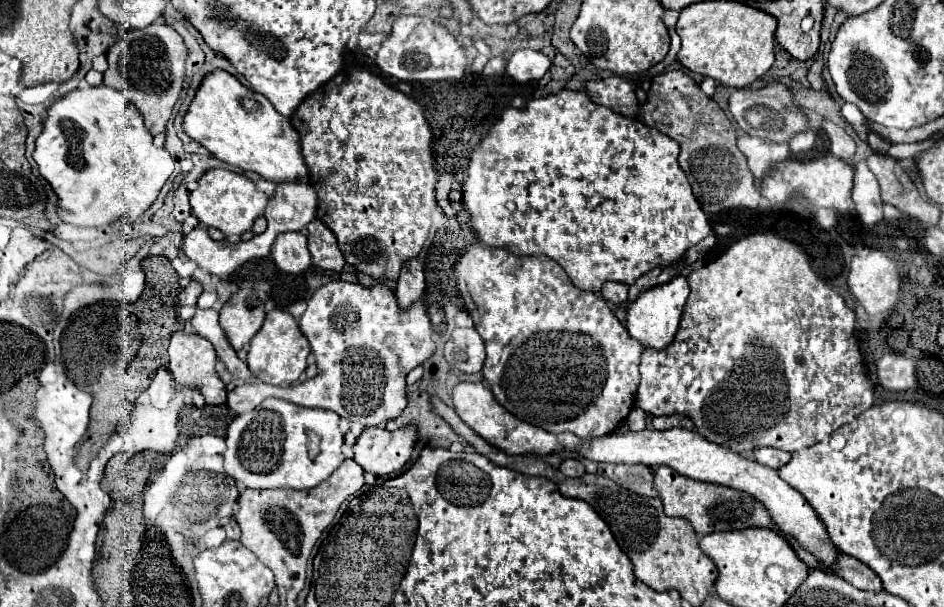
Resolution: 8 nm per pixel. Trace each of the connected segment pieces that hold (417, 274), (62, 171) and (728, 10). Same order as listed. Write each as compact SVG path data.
M409 259L403 269L401 275L397 279L397 287L395 287L395 295L401 303L403 309L407 309L413 301L423 297L423 289L425 289L425 277L423 277L423 263L419 259Z
M105 85L75 89L49 107L43 131L35 141L33 159L39 165L39 175L57 195L59 219L77 227L99 227L119 221L129 213L143 213L175 169L175 161L167 149L153 145L153 137L143 125L137 107L121 91Z
M701 1L685 7L677 21L677 35L681 37L681 49L677 53L679 63L699 75L711 77L719 81L725 87L749 87L755 79L759 79L775 61L773 43L775 43L775 27L777 21L771 15L765 15L763 11L745 7L743 3L735 1Z

